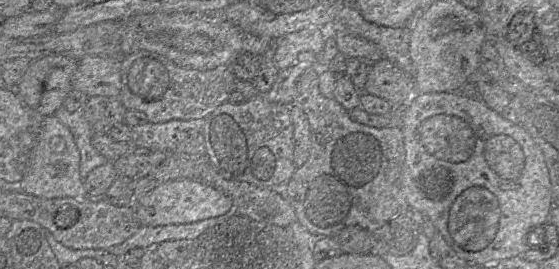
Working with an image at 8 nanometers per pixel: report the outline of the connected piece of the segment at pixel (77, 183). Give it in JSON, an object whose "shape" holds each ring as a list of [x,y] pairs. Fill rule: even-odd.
{"shape":[[[54,115],[46,116],[38,140],[31,150],[17,189],[41,198],[87,198],[79,173],[80,154],[69,128]]]}

